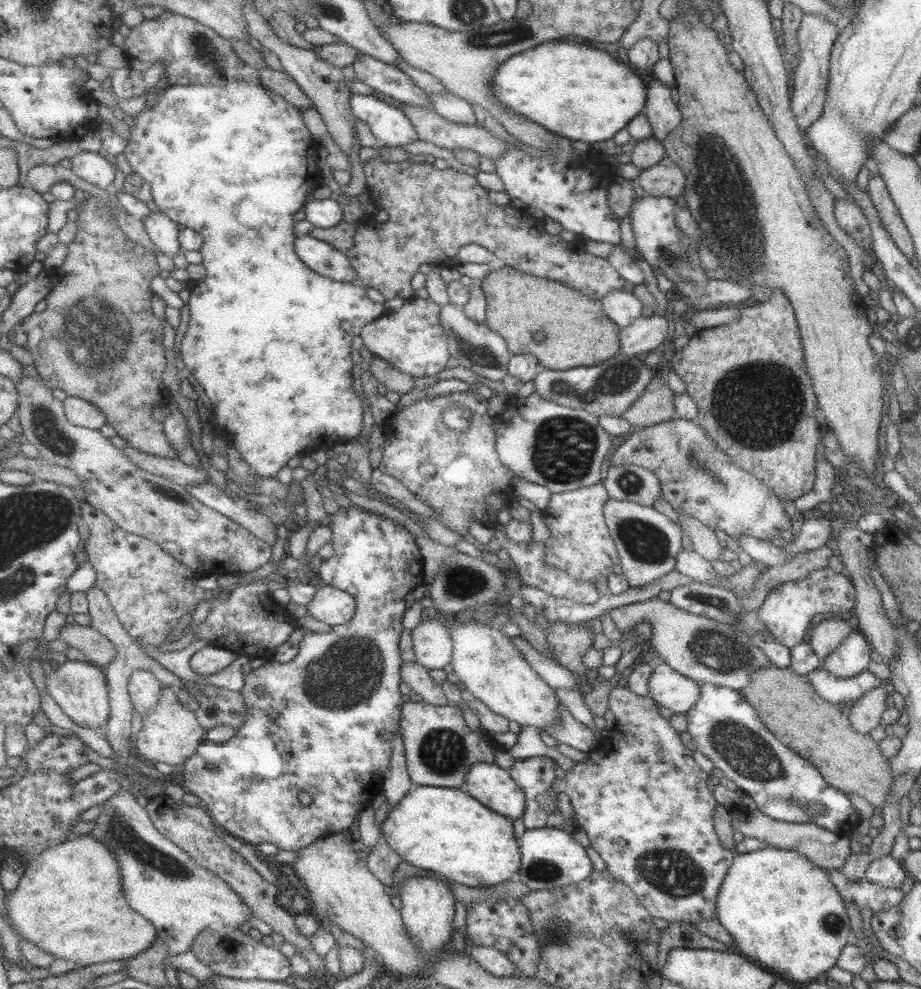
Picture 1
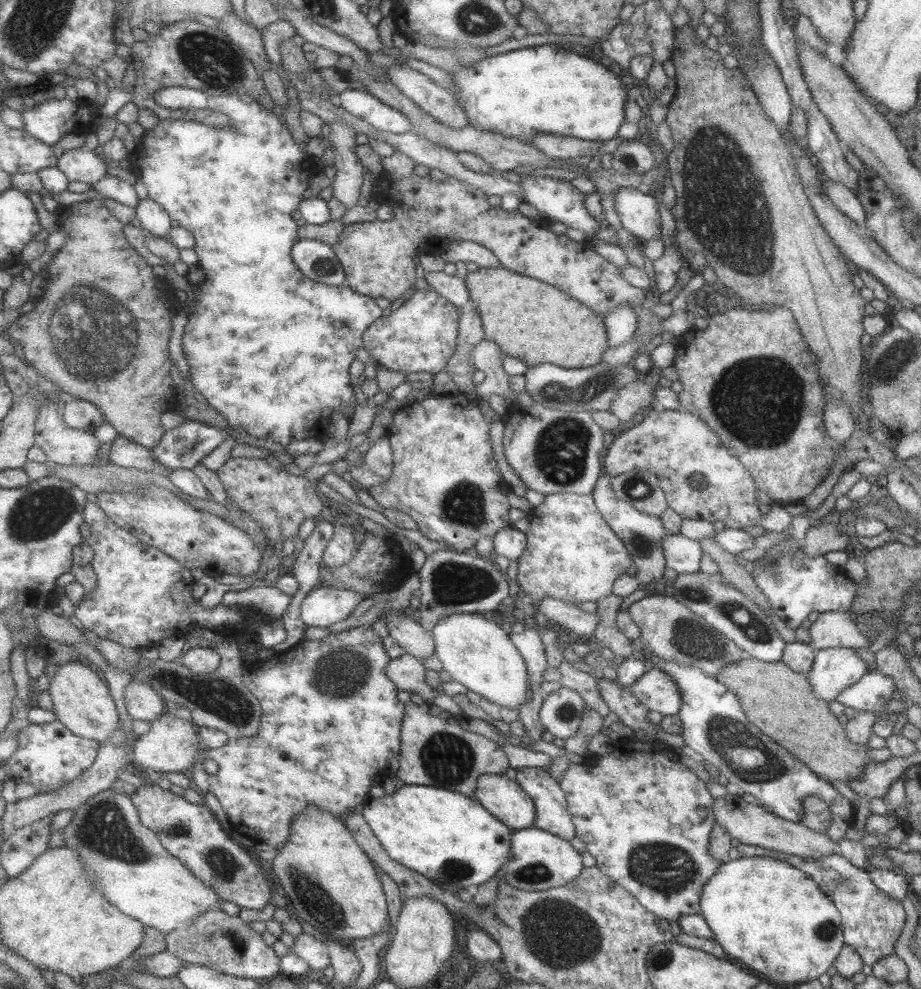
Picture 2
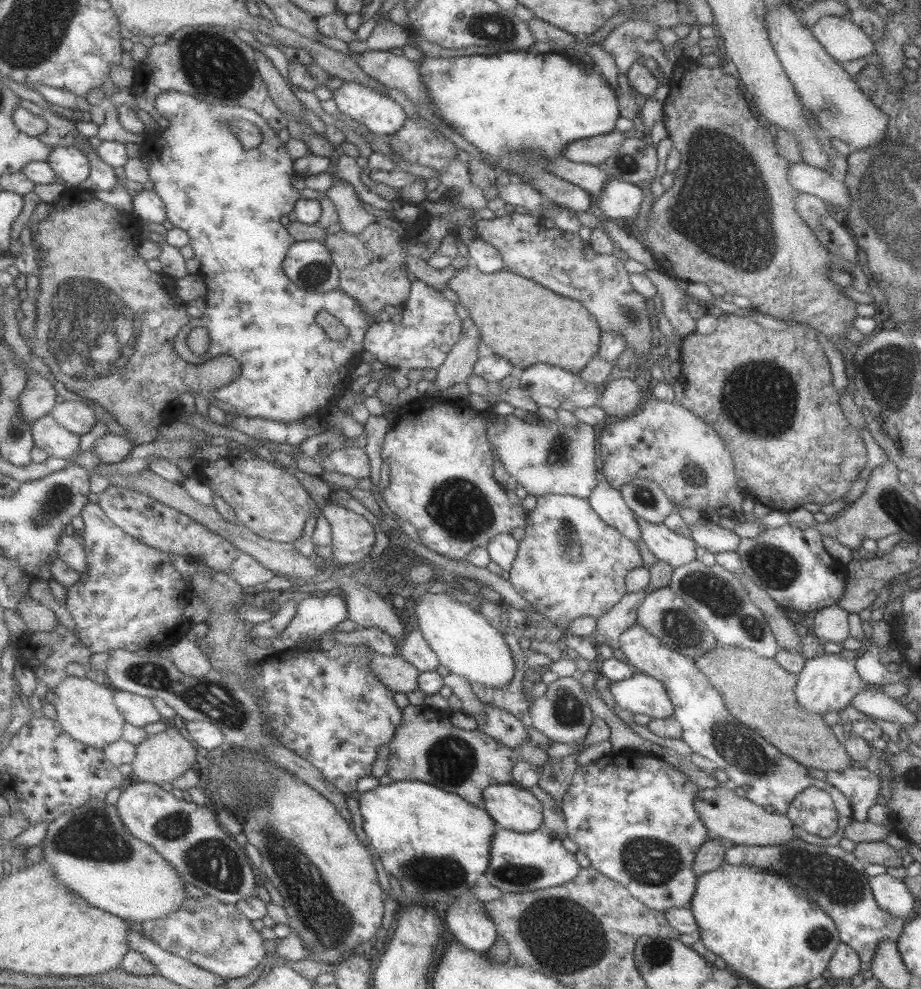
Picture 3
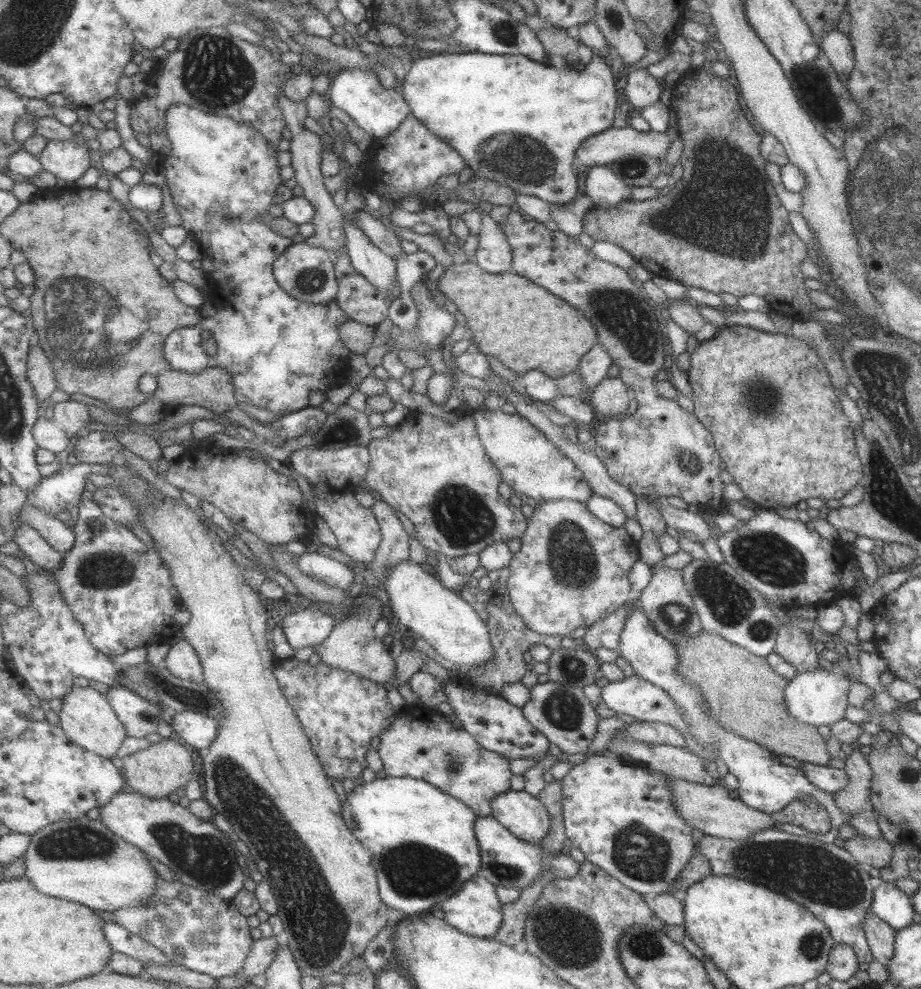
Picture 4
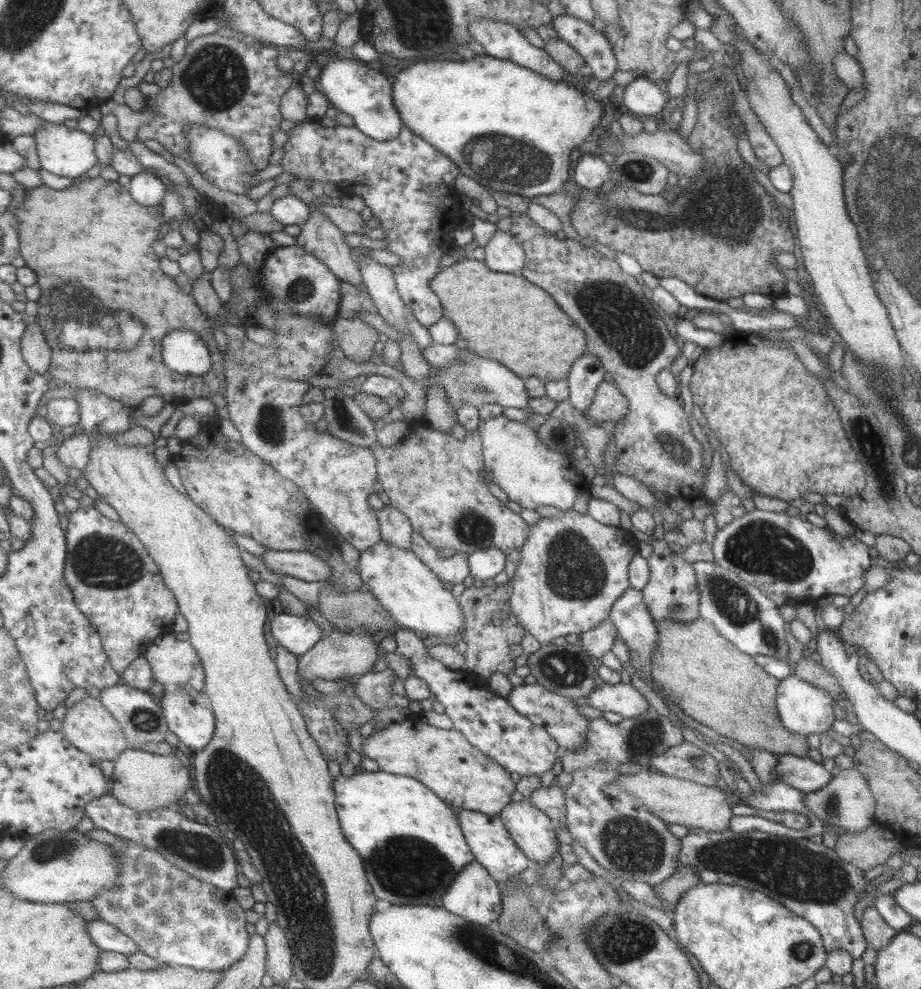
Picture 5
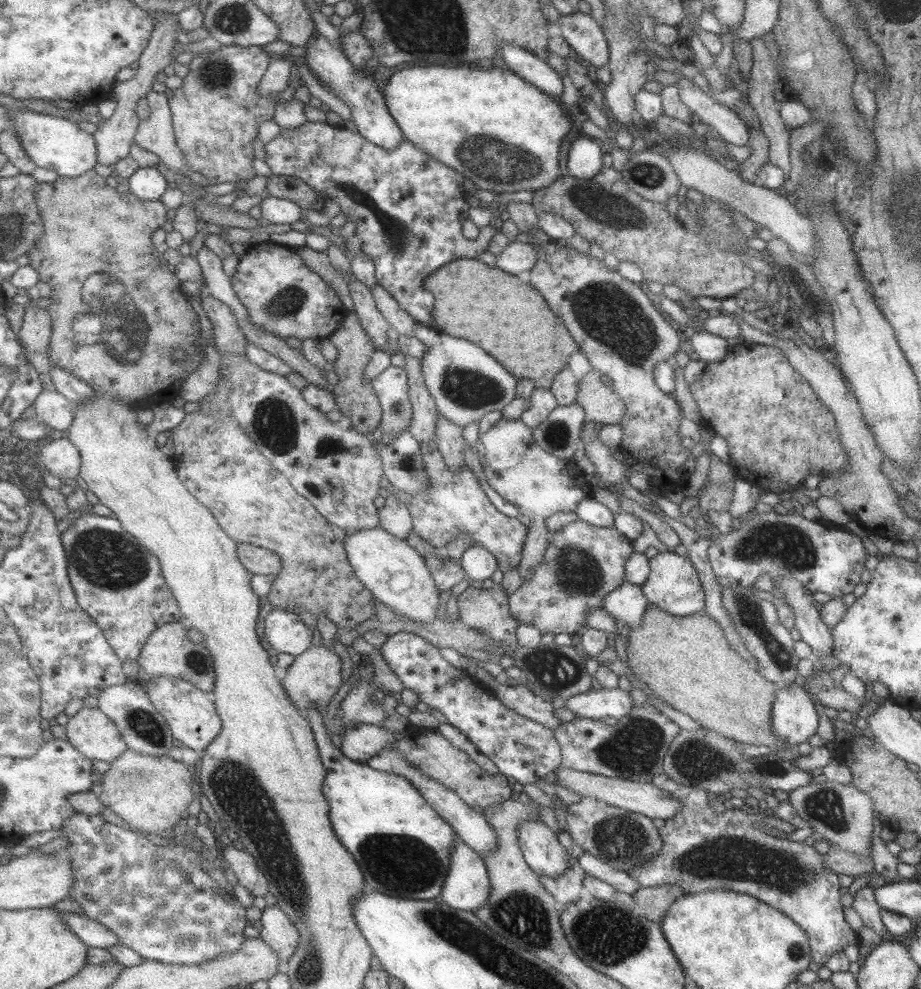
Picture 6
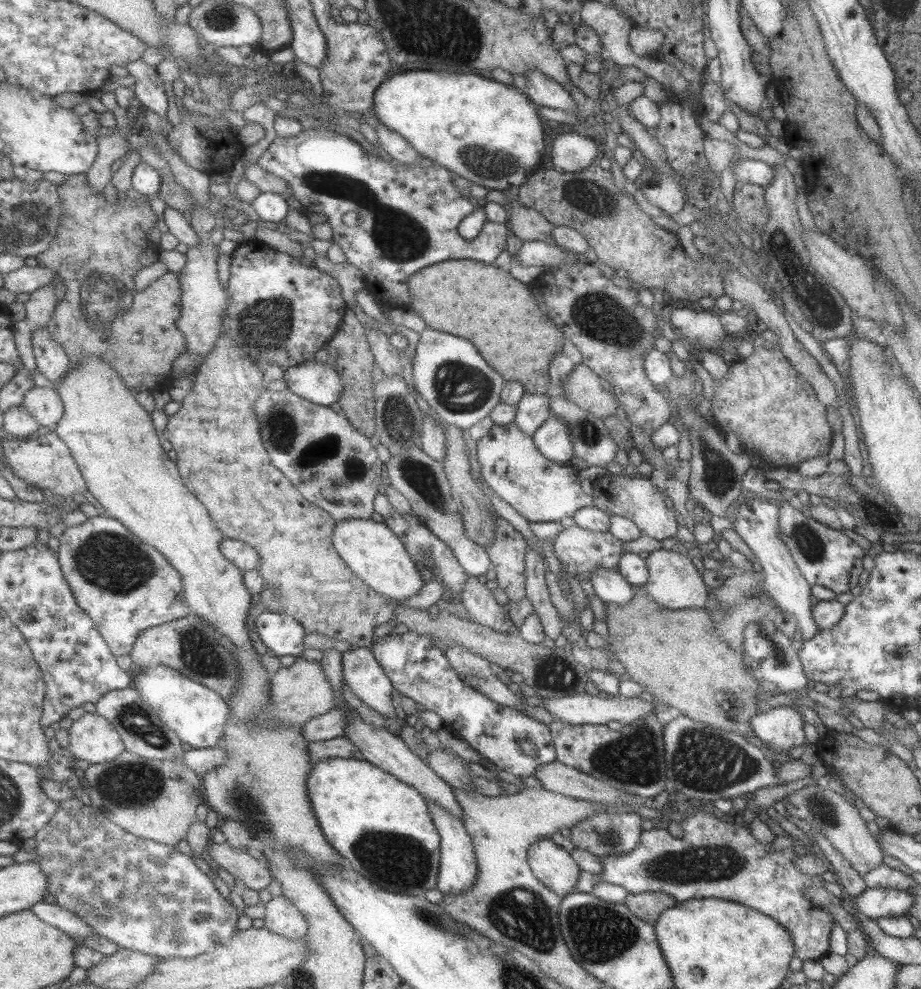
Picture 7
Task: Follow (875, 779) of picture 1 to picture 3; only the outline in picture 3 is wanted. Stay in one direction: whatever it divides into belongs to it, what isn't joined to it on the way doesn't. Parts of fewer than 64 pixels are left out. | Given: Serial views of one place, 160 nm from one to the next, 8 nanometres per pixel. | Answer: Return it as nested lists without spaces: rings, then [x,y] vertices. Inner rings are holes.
[[[717,645],[692,661],[718,692],[733,719],[770,742],[785,756],[805,767],[823,771],[840,771],[852,766],[844,745],[835,739],[822,716],[807,713],[797,703],[794,693],[796,675],[781,668],[774,658],[757,656],[748,649]]]

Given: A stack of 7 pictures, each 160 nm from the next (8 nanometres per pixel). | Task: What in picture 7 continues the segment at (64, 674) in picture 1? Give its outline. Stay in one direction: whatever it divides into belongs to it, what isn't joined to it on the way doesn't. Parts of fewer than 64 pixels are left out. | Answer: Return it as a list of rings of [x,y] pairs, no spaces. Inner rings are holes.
[[[85,713],[73,722],[69,731],[69,740],[69,748],[72,749],[76,758],[86,760],[89,764],[101,764],[115,760],[122,752],[126,751],[126,744],[116,729],[116,725],[96,713]]]

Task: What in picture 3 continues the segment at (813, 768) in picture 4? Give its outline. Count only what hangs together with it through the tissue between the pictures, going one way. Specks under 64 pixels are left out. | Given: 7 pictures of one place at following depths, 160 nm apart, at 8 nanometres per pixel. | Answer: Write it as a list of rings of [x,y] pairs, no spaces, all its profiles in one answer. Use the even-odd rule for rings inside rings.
[[[863,764],[847,766],[840,771],[825,771],[826,783],[845,796],[852,808],[852,817],[858,821],[866,820],[867,809],[875,803],[879,779]]]

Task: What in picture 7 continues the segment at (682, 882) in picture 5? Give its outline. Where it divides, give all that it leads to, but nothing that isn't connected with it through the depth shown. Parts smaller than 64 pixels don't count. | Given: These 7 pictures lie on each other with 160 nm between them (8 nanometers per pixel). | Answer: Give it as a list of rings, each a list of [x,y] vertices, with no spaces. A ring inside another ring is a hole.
[[[661,892],[627,893],[623,903],[637,918],[649,924],[654,924],[660,912],[677,904],[675,899]]]

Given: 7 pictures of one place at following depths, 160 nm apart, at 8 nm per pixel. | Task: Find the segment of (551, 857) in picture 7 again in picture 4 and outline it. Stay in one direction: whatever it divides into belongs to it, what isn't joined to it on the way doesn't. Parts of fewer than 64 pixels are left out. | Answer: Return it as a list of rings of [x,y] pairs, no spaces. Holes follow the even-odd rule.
[[[506,790],[490,802],[491,815],[519,840],[539,845],[548,833],[550,816],[541,801],[529,793]]]

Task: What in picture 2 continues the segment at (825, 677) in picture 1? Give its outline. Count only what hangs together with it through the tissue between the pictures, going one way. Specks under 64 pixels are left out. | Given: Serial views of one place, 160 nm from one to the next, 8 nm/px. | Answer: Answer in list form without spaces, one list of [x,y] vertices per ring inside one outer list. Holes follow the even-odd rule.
[[[871,670],[855,684],[842,690],[834,700],[854,712],[882,713],[883,705],[896,697],[894,680],[883,673]]]

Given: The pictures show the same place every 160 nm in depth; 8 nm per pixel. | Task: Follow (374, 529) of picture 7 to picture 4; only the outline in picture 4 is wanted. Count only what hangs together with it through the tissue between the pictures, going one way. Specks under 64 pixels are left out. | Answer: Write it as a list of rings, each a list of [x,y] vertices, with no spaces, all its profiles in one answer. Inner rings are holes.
[[[413,560],[401,562],[387,574],[385,590],[396,618],[409,629],[414,637],[427,642],[443,658],[458,664],[458,668],[484,665],[491,660],[491,642],[487,627],[476,610],[457,593],[441,586],[435,577],[429,576]]]

